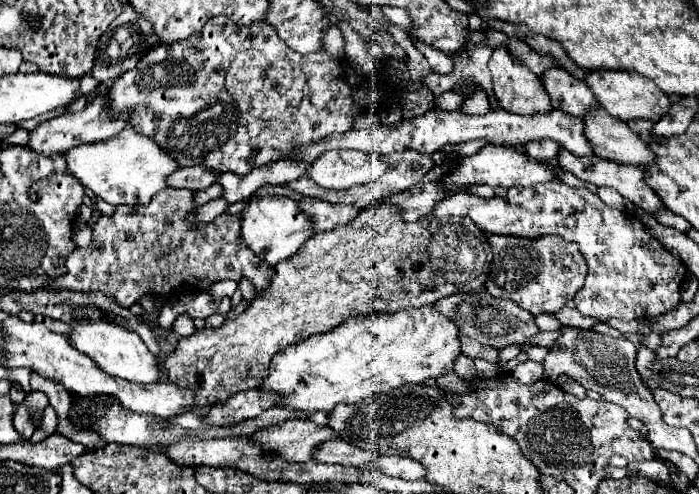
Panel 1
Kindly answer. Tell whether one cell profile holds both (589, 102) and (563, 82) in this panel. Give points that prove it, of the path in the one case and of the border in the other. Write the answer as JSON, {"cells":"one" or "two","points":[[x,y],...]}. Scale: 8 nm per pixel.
{"cells":"one","points":[[581,93],[571,92]]}

